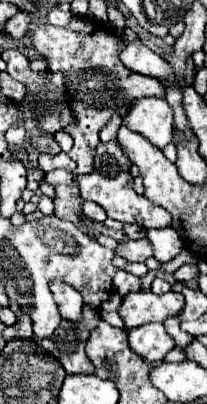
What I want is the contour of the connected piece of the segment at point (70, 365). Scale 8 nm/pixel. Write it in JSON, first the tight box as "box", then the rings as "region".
{"box":[44,307,98,375],"region":[[[84,307],[82,323],[72,325],[70,321],[62,321],[62,325],[58,327],[58,337],[52,337],[48,341],[48,347],[44,347],[50,355],[54,355],[62,363],[68,375],[94,373],[94,365],[86,357],[84,347],[90,331],[96,325],[98,325],[98,311],[92,307]]]}

